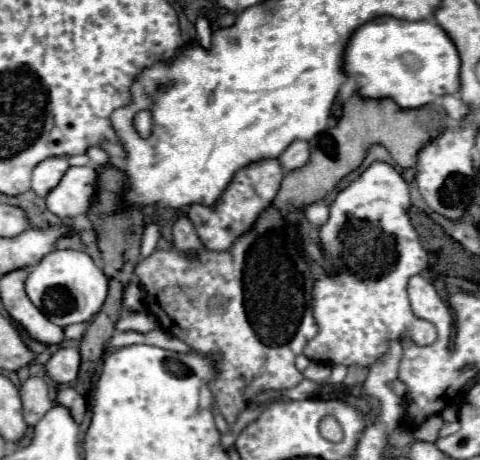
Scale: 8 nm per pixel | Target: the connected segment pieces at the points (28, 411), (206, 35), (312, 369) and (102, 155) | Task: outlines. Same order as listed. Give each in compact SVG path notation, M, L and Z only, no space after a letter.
M29 377L21 385L21 401L25 423L31 427L53 407L53 401L49 399L47 393L47 383L39 377Z
M197 17L195 27L197 27L199 43L209 49L209 43L211 43L211 23L209 23L209 19L207 17Z
M311 363L303 371L303 377L309 379L309 381L313 381L313 383L317 383L317 385L325 383L329 379L329 375L331 375L331 367L329 365L323 365L323 363Z
M89 147L87 149L87 155L89 155L89 159L91 159L91 163L95 165L95 167L101 167L101 165L107 165L109 163L109 155L101 149L101 147Z

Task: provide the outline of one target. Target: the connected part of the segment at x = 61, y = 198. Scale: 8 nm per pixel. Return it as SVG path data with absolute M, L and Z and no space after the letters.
M69 167L61 183L45 197L47 209L61 219L75 219L85 215L95 193L97 171L93 167Z

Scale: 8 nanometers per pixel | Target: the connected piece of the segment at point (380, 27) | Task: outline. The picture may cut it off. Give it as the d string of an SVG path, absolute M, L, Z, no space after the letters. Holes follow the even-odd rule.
M393 17L373 19L349 37L343 51L343 71L355 81L357 95L363 99L393 99L403 109L431 103L435 97L459 91L461 59L435 21L401 21ZM411 61L413 65L405 65Z

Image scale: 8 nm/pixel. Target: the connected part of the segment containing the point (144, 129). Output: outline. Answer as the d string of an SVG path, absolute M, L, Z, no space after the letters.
M141 111L135 115L135 127L137 131L147 137L151 133L151 117L149 117L149 111Z

